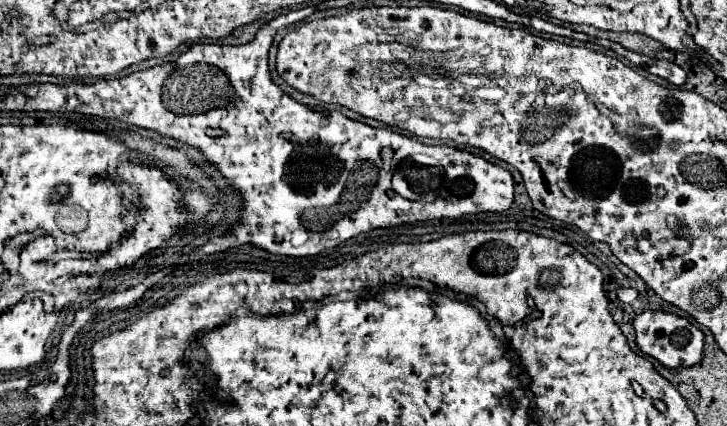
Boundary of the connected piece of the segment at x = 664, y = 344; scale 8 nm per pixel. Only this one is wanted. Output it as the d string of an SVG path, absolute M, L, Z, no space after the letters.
M642 311L634 317L634 331L638 347L668 369L692 367L704 357L704 333L684 317L660 311Z

